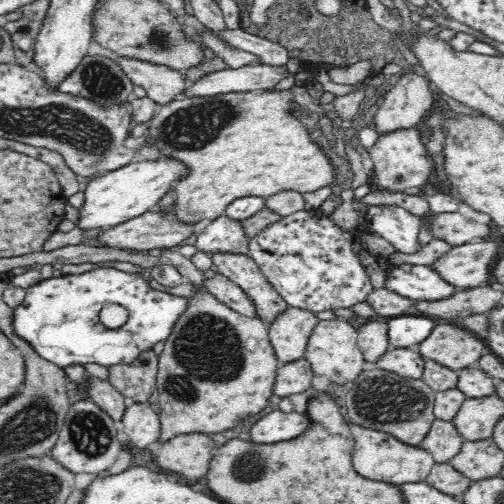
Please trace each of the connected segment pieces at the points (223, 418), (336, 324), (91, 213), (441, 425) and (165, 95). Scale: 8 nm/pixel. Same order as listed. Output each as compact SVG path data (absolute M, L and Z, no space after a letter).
M210 292L190 298L188 310L178 318L158 359L157 390L161 422L159 441L163 443L179 434L216 434L232 430L246 416L262 412L273 395L279 367L278 357L269 339L269 329L260 318L248 318L232 310Z
M340 317L318 322L309 336L304 356L316 376L325 376L330 383L339 384L342 389L364 371L365 360L357 345L357 329Z
M161 154L156 159L136 158L118 170L94 178L84 192L85 203L80 213L79 227L86 230L98 226L114 227L148 212L151 206L158 204L170 192L172 186L186 178L188 172L190 169L186 167L186 163L172 155Z
M436 419L419 446L432 454L434 462L445 463L460 452L464 441L465 438L452 421Z
M104 51L105 56L116 59L128 73L133 84L145 88L147 97L157 106L168 104L188 90L188 80L182 71L174 71L166 66L157 66L135 59L116 56L112 51Z

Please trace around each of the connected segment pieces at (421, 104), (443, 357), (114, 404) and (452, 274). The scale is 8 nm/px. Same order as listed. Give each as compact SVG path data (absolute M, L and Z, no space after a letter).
M402 73L376 111L374 126L379 134L422 123L434 104L430 83L422 74Z
M458 320L436 325L430 336L418 344L416 350L424 359L434 361L458 370L470 366L478 360L484 350L484 343L462 329Z
M92 379L88 380L88 394L90 400L100 408L104 409L114 420L122 420L126 405L124 405L123 394L120 394L107 380Z
M485 239L455 246L432 266L454 288L471 289L490 282L496 258L498 243Z

